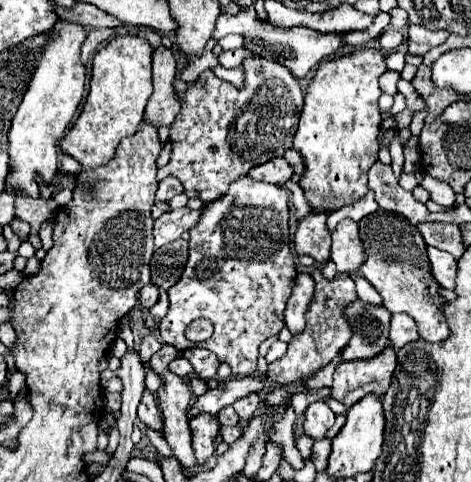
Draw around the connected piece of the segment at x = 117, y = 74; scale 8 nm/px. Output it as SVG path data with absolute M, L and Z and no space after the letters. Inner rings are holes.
M119 35L103 43L93 57L91 87L85 107L73 129L59 143L63 153L79 161L81 173L107 165L113 159L119 141L137 133L151 93L151 45L137 35Z

